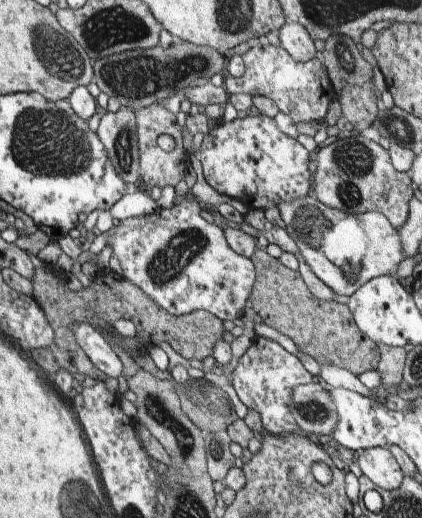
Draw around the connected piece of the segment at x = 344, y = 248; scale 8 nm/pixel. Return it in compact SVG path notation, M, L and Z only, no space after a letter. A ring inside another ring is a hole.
M315 195L280 204L281 219L303 258L321 281L339 295L354 295L370 279L393 276L406 258L399 228L379 210L343 212L320 202ZM307 229L307 237L303 233Z

